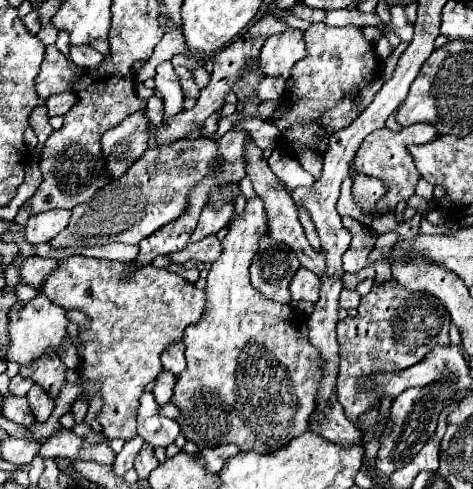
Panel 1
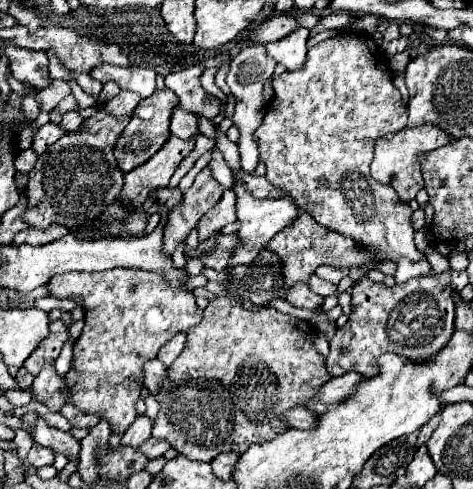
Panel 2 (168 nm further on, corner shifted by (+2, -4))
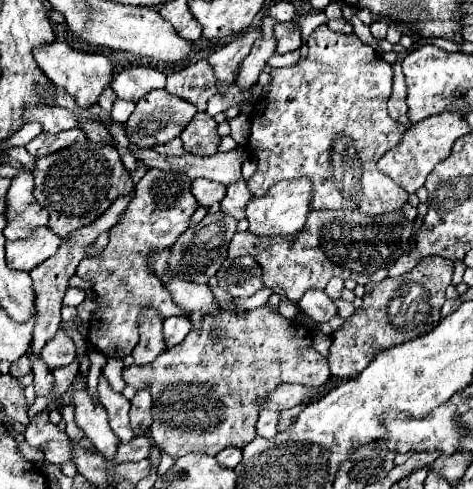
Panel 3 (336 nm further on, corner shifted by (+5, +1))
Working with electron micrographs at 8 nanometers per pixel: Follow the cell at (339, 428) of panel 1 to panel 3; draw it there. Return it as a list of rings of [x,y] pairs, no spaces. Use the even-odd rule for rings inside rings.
[[[263,409],[259,413],[259,421],[257,421],[257,435],[261,435],[261,437],[275,437],[277,427],[279,427],[279,419],[281,419],[281,411]]]

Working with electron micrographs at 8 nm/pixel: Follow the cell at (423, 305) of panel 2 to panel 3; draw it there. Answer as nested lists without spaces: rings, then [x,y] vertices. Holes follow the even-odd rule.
[[[425,257],[409,273],[383,279],[375,285],[365,285],[363,305],[345,319],[345,325],[333,335],[329,347],[329,367],[333,377],[359,375],[377,355],[377,351],[405,343],[413,337],[429,333],[441,321],[441,307],[445,303],[445,289],[453,277],[453,261],[443,257]]]

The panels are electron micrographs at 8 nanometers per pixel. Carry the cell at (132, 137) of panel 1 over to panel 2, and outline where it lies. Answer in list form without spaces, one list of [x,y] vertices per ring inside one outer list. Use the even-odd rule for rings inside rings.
[[[168,88],[156,90],[150,98],[140,100],[140,104],[132,112],[130,124],[124,128],[124,132],[118,138],[118,144],[114,148],[114,156],[116,156],[118,164],[120,164],[120,168],[124,170],[124,174],[130,172],[130,170],[134,170],[136,166],[144,164],[146,160],[150,160],[166,144],[166,140],[170,138],[172,110],[176,106],[178,106],[178,96],[172,90],[168,90]]]

